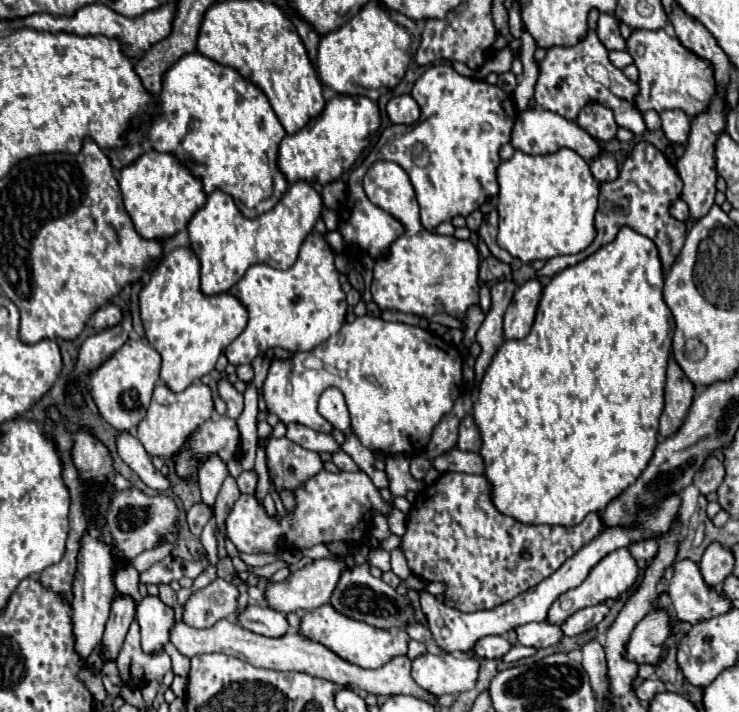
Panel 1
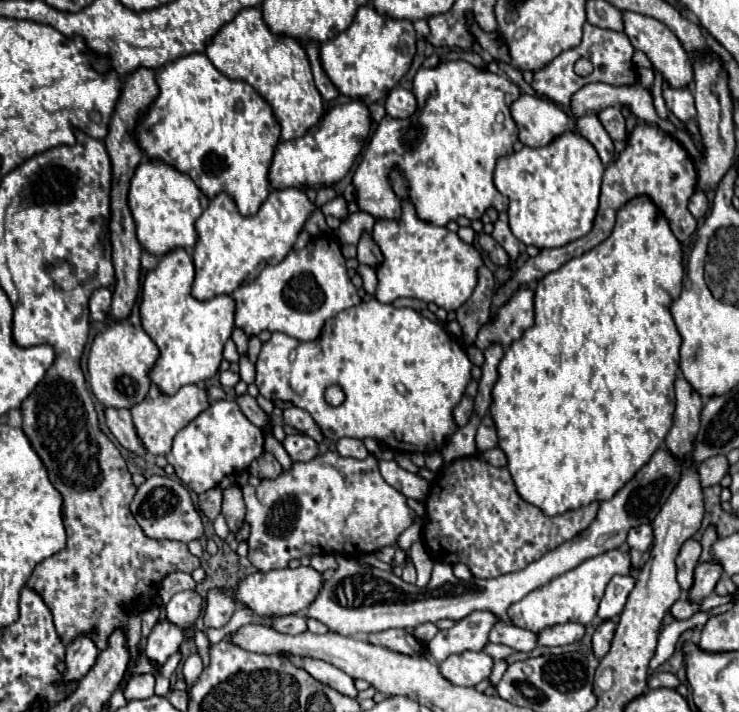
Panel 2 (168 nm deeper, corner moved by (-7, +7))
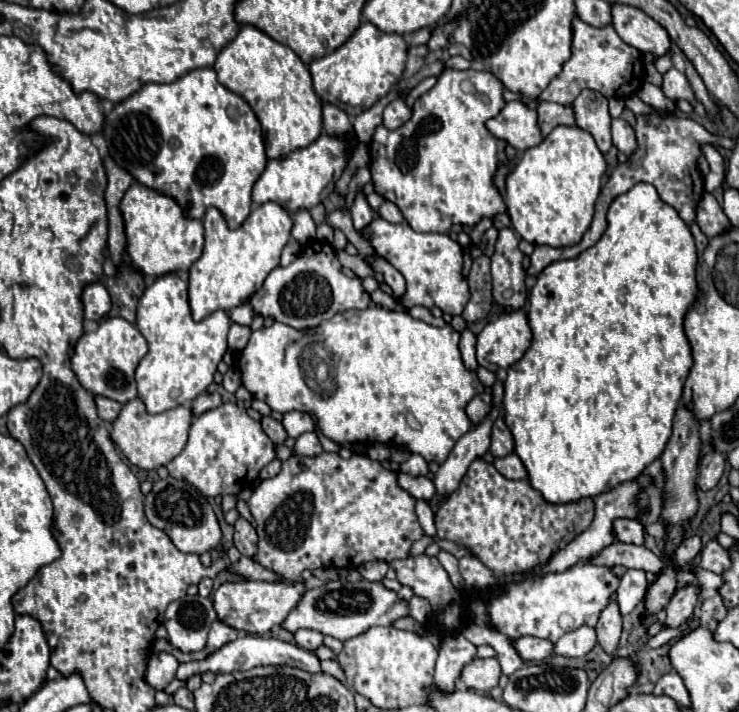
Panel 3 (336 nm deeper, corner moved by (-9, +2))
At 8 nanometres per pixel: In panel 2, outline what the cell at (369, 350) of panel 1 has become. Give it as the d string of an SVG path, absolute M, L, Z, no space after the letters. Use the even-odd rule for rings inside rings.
M370 299L328 321L328 335L324 335L324 343L302 343L286 333L272 333L272 337L262 343L256 359L256 387L260 395L270 401L288 401L306 409L328 441L338 441L342 437L372 437L406 453L430 453L440 451L446 439L458 429L452 409L460 403L466 385L472 379L470 371L472 363L466 351L448 335L442 321L430 321L414 309L394 309L390 303L384 305ZM330 385L338 385L344 391L344 403L338 407L326 403L324 399L324 391Z

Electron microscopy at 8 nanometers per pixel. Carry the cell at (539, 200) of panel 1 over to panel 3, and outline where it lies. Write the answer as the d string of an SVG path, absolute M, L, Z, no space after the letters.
M558 126L554 128L540 146L526 150L516 168L506 176L506 206L512 220L512 228L520 234L522 240L530 244L546 244L552 248L574 246L582 240L584 232L590 228L594 216L594 204L600 194L602 176L606 172L606 162L598 150L594 138L578 126Z

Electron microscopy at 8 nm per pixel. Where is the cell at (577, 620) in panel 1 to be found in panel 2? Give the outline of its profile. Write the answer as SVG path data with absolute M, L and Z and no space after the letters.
M630 575L612 577L612 581L608 583L606 593L604 593L602 601L600 601L598 617L600 619L612 619L612 617L620 615L624 605L626 605L626 599L628 599L630 591L634 589L634 585L636 585L636 579L630 577Z

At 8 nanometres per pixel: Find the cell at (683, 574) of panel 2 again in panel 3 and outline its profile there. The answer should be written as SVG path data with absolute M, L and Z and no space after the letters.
M690 536L686 538L678 550L676 550L676 562L678 566L686 566L690 560L694 560L702 550L702 544L700 544L700 538L698 536Z

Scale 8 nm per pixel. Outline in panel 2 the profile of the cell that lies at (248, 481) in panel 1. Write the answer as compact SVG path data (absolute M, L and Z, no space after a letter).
M262 453L248 469L252 475L256 475L258 479L276 479L282 473L280 463L276 461L274 455L270 453Z

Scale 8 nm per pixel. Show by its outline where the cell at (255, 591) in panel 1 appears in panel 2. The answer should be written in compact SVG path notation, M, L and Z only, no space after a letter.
M212 589L206 597L206 609L204 609L206 627L214 627L214 629L224 627L230 621L234 609L236 609L236 601L230 591Z

